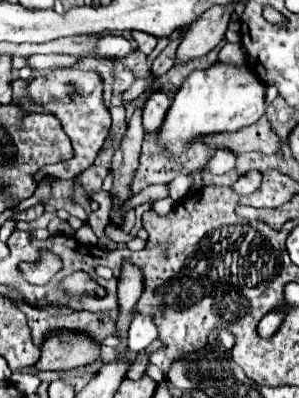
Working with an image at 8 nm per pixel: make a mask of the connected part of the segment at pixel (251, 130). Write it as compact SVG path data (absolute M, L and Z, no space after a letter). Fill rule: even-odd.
M266 116L260 118L260 122L254 122L252 126L246 126L244 130L238 130L234 134L210 134L208 138L200 138L200 142L216 150L230 150L236 156L252 150L262 154L274 154L280 148L280 140L272 132Z

